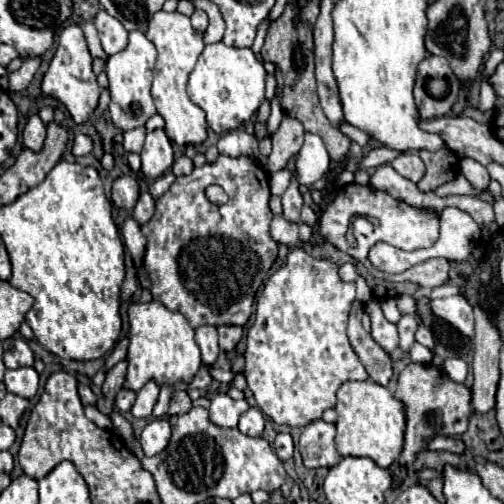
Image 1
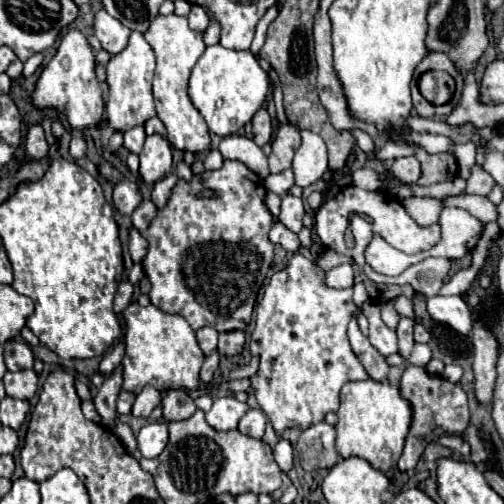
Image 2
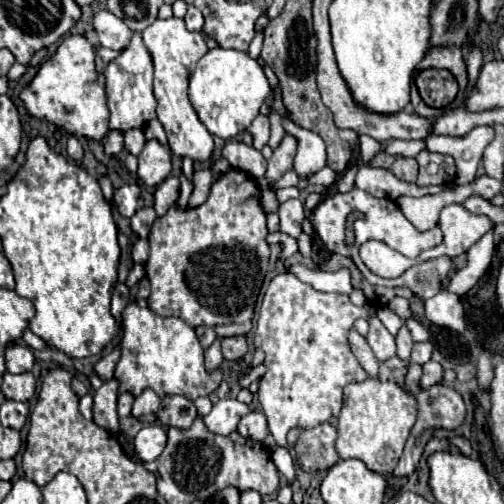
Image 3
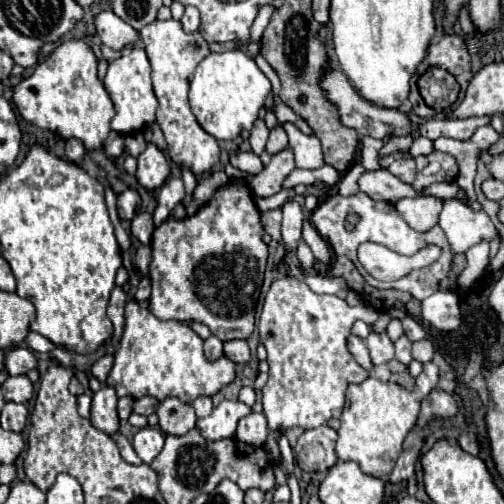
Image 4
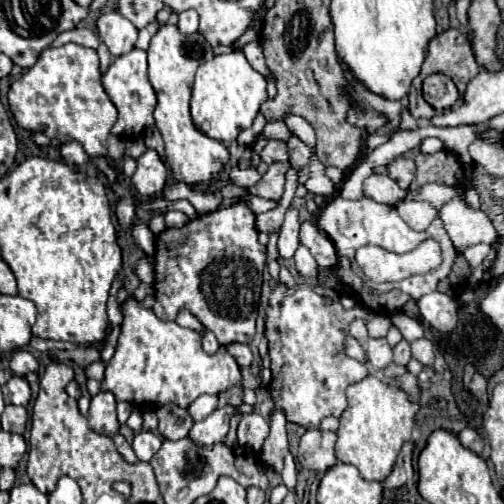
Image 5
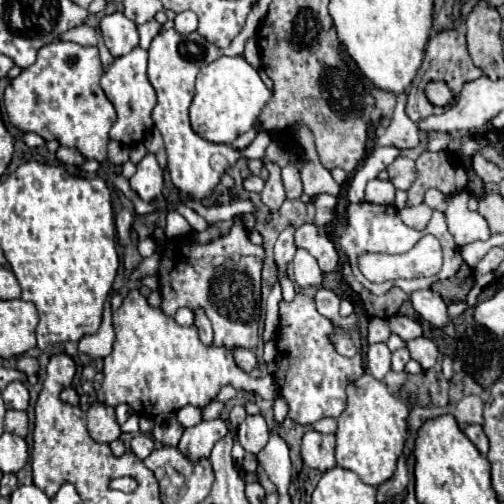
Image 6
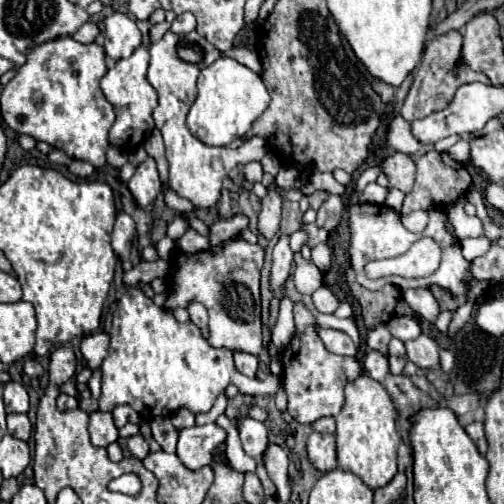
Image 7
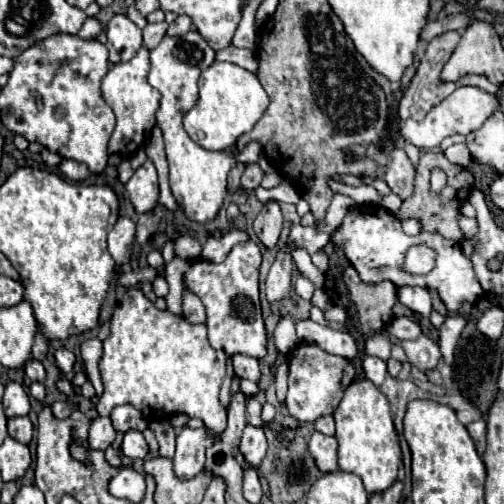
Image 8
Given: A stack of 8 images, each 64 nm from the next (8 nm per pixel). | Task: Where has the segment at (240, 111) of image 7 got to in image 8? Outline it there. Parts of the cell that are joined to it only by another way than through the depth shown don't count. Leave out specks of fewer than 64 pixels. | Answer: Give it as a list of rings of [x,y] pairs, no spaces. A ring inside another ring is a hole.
[[[214,62],[200,74],[200,98],[196,106],[184,114],[184,130],[206,150],[226,150],[236,144],[238,136],[250,132],[268,108],[268,94],[256,76],[230,62]]]

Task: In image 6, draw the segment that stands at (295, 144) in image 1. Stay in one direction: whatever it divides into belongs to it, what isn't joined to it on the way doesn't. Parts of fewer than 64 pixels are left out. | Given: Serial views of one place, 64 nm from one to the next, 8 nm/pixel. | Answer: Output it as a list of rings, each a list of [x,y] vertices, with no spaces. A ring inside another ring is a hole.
[[[266,162],[264,166],[268,168],[270,176],[268,176],[260,196],[262,196],[262,202],[270,208],[270,212],[278,212],[282,202],[286,200],[286,192],[284,192],[282,180],[280,180],[280,166],[274,164],[274,162]]]

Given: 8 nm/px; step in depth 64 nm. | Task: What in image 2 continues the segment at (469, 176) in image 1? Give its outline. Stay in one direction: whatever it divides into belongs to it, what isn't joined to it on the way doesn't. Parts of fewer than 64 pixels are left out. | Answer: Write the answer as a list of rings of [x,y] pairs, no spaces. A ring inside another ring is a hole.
[[[482,166],[472,168],[472,176],[466,182],[466,188],[462,194],[480,194],[480,196],[488,196],[490,190],[496,186],[496,180],[482,170]]]

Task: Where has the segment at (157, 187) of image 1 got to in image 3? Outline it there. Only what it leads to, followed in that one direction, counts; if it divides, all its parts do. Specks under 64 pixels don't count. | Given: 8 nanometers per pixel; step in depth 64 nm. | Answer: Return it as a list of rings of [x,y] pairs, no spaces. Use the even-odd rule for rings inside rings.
[[[168,176],[154,194],[154,210],[156,216],[164,216],[168,212],[168,208],[172,208],[176,204],[176,200],[180,198],[180,178],[176,176]]]

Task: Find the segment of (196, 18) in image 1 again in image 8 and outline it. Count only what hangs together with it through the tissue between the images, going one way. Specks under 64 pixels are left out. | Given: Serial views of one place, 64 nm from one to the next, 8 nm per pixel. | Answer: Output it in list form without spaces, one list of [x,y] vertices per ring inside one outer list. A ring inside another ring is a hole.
[[[178,16],[170,26],[168,26],[168,36],[184,36],[190,30],[190,18],[188,16]]]

